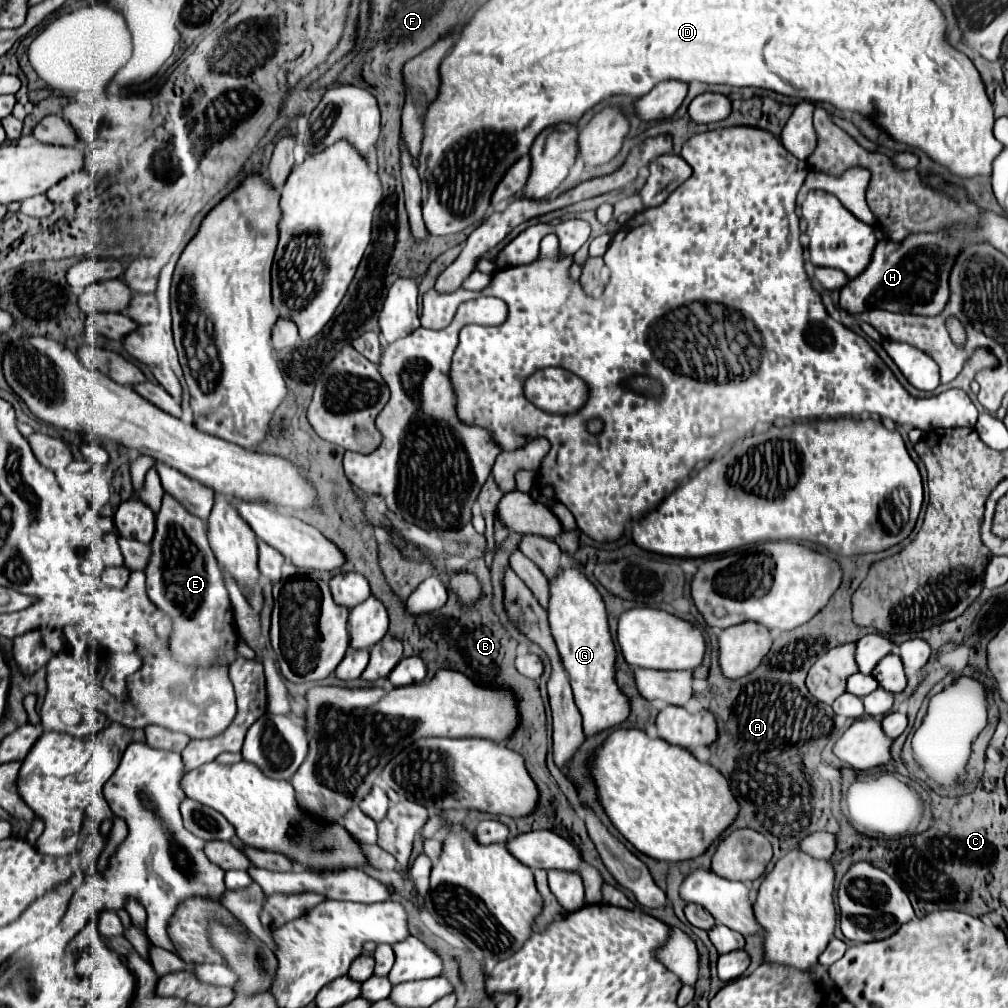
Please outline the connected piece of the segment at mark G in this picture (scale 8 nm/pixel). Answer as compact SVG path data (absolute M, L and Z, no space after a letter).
M560 569L548 579L548 621L552 637L562 655L564 669L570 675L576 705L584 719L584 735L596 735L608 727L620 725L630 715L628 699L614 681L614 643L608 631L606 609L596 587L578 569Z

